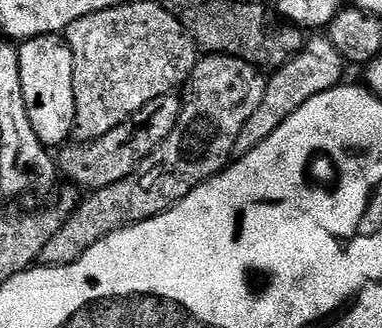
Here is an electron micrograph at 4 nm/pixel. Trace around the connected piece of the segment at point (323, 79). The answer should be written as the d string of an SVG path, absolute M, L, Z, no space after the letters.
M315 35L312 37L315 38L312 41L310 38L304 44L303 50L293 59L289 59L289 63L285 63L270 74L265 87L265 99L261 99L261 107L257 107L257 111L253 111L253 115L245 123L245 127L241 127L241 135L237 135L234 151L236 158L249 155L249 151L253 151L253 147L257 147L265 139L269 139L269 135L273 135L273 131L277 131L277 127L281 123L285 123L285 119L289 119L289 115L293 115L293 111L305 107L305 103L309 103L309 99L313 99L313 95L321 95L325 91L334 89L344 80L345 62L342 55L334 49L326 36Z

